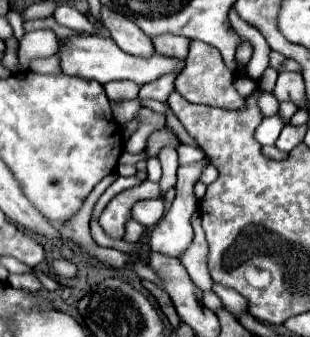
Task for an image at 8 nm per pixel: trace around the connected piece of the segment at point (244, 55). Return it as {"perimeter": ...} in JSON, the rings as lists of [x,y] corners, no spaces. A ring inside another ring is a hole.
{"perimeter":[[[244,40],[244,42],[238,46],[238,50],[236,50],[236,62],[238,62],[240,66],[246,66],[250,58],[252,58],[252,44],[250,44],[248,40]]]}

